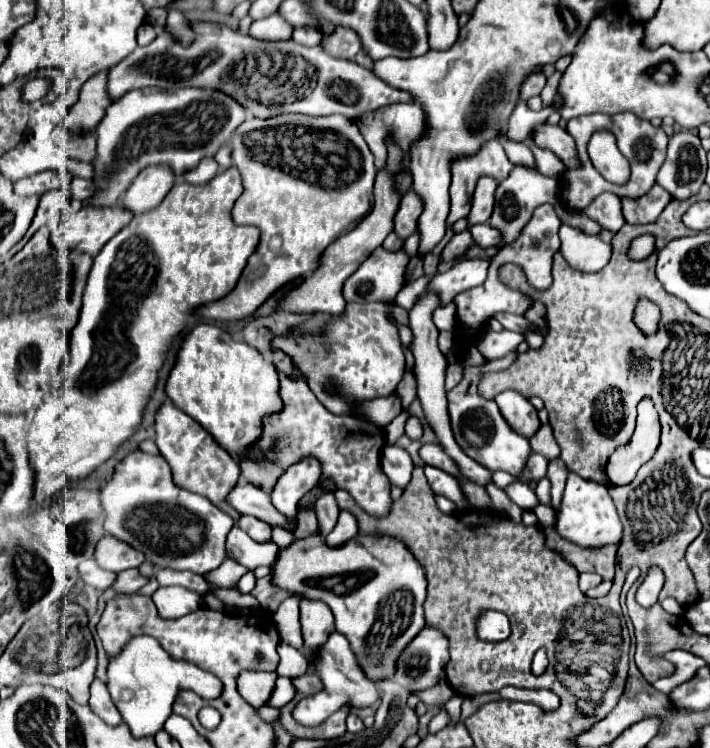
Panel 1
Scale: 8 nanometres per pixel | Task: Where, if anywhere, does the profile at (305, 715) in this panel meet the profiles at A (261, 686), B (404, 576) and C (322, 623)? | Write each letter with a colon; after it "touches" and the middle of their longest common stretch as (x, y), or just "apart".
A: apart
B: touches (355, 657)
C: touches (321, 645)

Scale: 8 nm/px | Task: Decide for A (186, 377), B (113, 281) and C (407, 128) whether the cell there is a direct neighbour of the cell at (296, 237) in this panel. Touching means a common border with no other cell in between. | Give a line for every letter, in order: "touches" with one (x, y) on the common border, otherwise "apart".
A: touches (204, 321)
B: touches (237, 224)
C: touches (367, 144)

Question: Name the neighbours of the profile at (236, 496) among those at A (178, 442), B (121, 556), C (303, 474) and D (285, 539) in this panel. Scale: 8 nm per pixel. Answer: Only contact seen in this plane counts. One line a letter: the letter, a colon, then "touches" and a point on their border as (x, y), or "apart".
A: touches (227, 502)
B: apart
C: touches (279, 511)
D: touches (282, 527)

